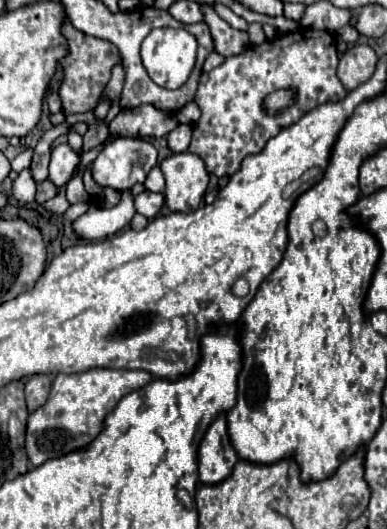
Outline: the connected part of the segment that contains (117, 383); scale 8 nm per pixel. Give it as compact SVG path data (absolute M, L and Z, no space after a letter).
M89 369L75 375L59 373L51 385L51 393L45 405L35 409L27 419L25 451L29 463L37 467L47 459L55 459L65 453L87 447L101 433L105 415L115 409L119 399L131 391L137 391L149 381L151 375L147 371L127 369Z

